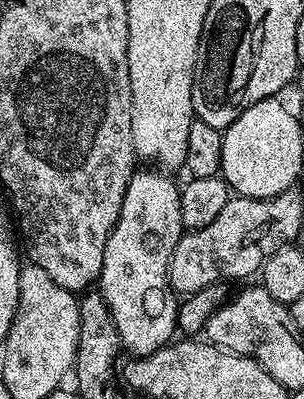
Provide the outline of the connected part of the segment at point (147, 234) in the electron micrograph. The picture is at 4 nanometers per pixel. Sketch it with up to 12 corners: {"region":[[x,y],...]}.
{"region":[[133,173],[98,289],[123,349],[177,333],[181,187]]}

